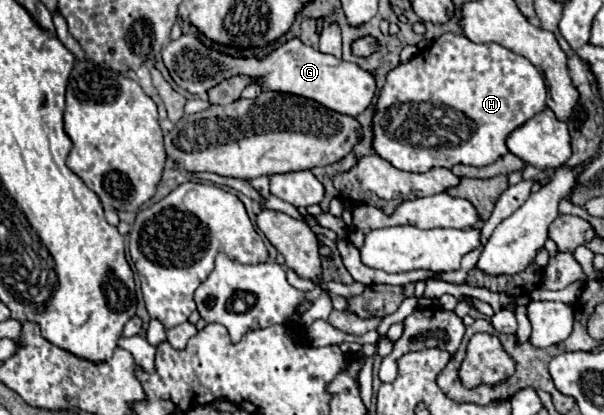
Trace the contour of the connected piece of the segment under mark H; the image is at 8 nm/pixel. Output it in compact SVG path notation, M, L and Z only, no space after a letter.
M446 32L424 50L424 56L416 54L408 64L388 72L376 108L374 152L398 170L428 172L436 166L452 168L456 164L482 168L508 154L506 138L546 108L546 82L524 56L500 44L474 44L462 34Z

